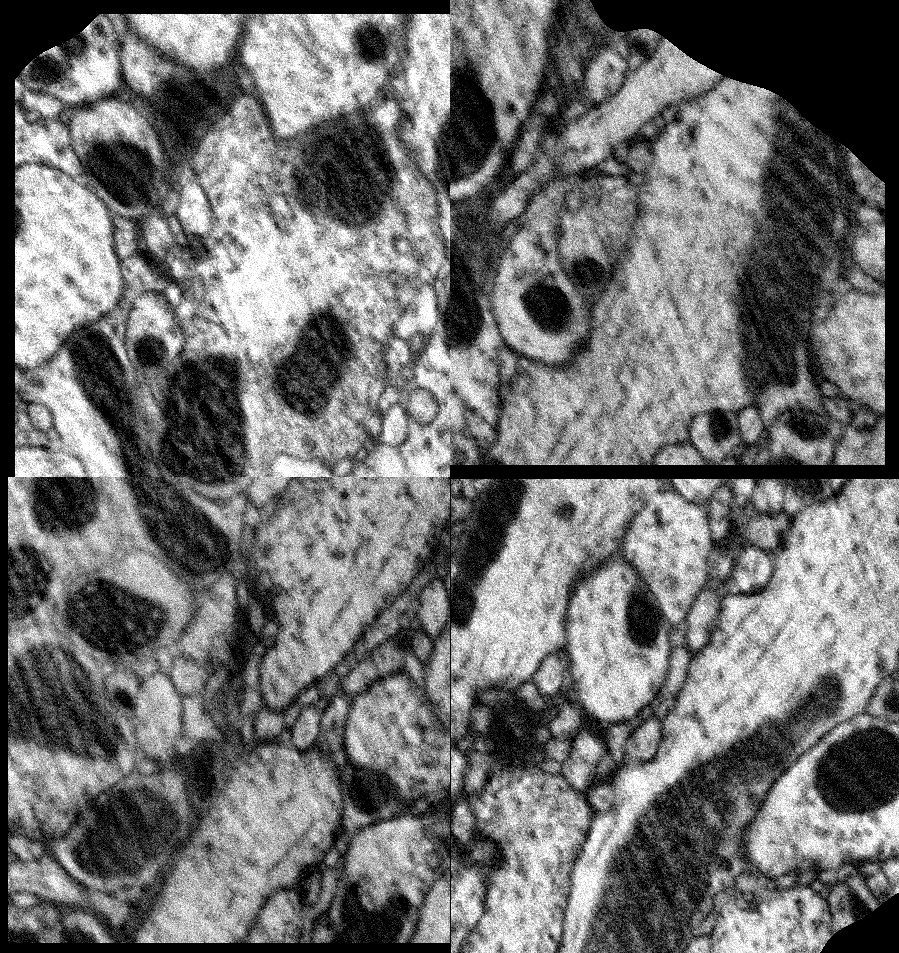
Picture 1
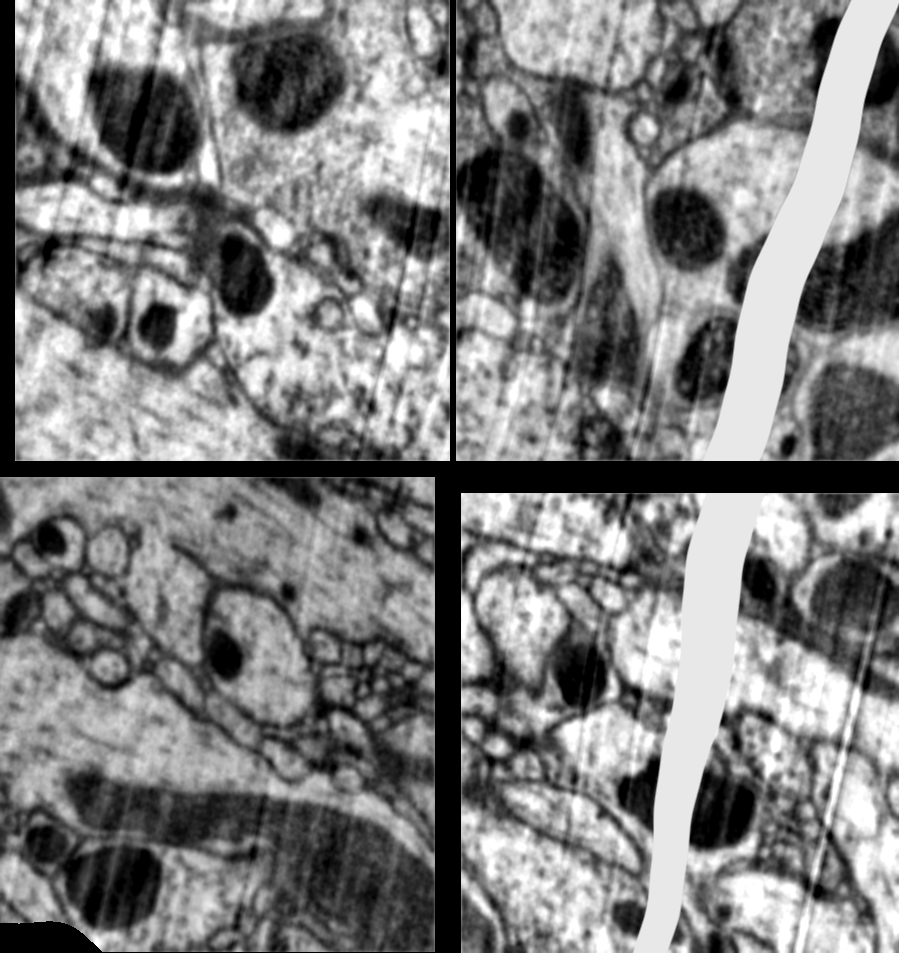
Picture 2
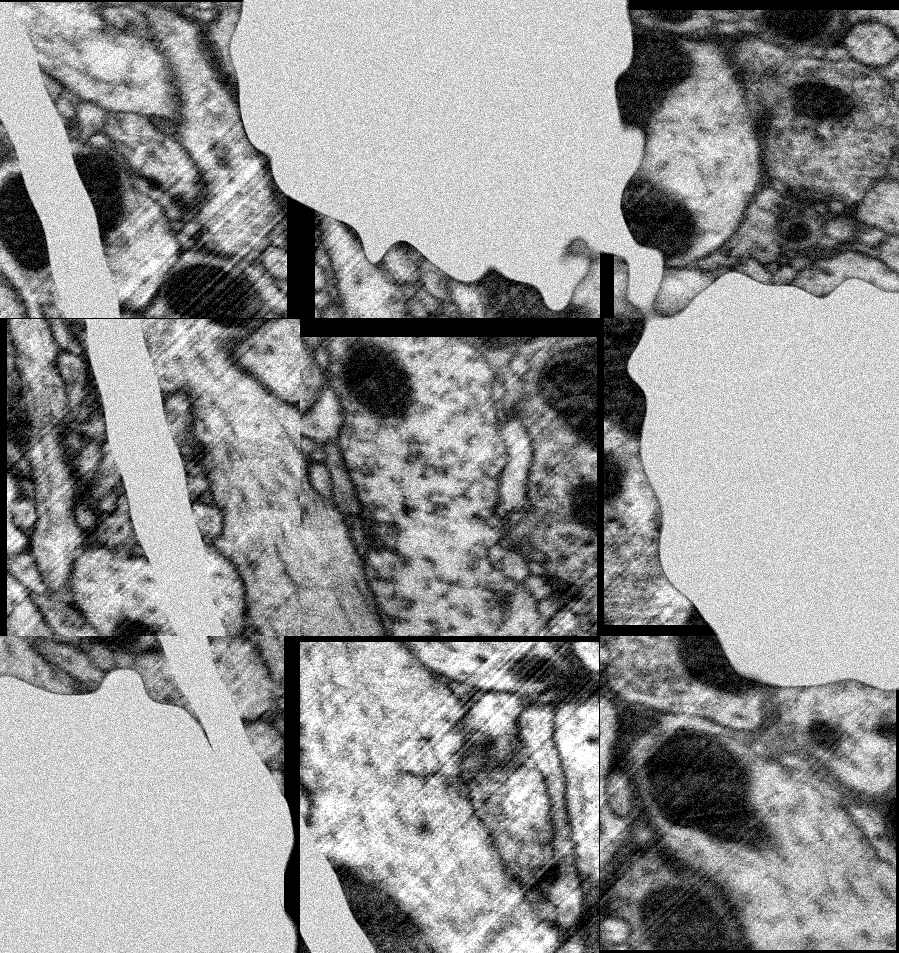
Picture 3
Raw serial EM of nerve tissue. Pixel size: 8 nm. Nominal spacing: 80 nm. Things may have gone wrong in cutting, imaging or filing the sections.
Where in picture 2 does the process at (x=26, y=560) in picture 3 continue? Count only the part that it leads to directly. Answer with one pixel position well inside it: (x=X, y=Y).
(x=288, y=763)

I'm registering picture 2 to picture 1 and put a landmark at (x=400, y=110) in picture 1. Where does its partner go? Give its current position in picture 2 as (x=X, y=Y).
(x=198, y=52)

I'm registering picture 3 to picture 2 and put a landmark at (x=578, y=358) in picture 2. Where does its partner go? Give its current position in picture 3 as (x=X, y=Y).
(x=485, y=350)

